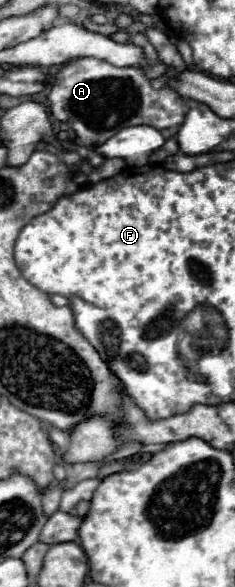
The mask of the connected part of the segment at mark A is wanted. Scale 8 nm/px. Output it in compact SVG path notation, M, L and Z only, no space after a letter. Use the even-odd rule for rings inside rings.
M90 56L74 58L58 68L54 82L48 88L48 108L56 120L68 122L86 146L104 144L120 130L138 124L156 130L180 126L186 114L182 96L170 86L154 90L142 66L118 68Z

